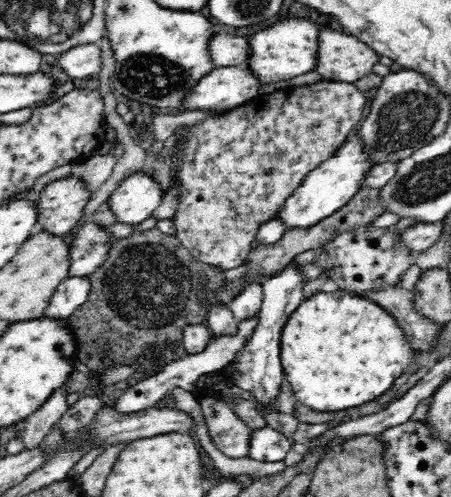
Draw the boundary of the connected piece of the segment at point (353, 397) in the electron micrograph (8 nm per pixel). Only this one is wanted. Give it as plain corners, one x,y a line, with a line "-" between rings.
340,288
337,291
316,292
303,299
298,310
286,322
280,344
282,368
294,396
308,408
325,413
362,406
384,394
388,388
392,388
394,380
400,378
402,372
408,368
413,353
404,331
387,310
368,297
359,297

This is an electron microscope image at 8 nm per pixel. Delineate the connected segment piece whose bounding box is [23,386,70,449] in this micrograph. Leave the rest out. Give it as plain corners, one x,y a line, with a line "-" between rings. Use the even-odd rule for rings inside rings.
62,386
48,398
46,402
25,420
24,444
25,448
34,448
43,442
50,428
62,418
68,410
68,396
66,386

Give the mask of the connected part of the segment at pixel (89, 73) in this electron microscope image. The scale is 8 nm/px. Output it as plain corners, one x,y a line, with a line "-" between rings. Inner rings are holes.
95,44
72,47
58,56
56,63
72,80
97,76
100,72
100,47

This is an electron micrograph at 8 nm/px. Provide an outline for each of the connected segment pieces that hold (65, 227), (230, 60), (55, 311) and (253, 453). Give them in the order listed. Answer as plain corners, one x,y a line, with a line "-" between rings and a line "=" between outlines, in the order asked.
78,176
62,178
44,186
36,200
39,220
35,231
66,234
76,226
78,218
82,218
90,197
91,192
=
226,30
217,31
210,40
210,55
215,67
243,66
248,60
246,37
232,36
=
67,277
51,296
51,301
44,309
44,316
51,319
69,319
74,310
88,300
90,279
86,277
=
269,426
251,429
246,456
258,462
278,462
284,460
292,443
293,441
286,439
282,433

